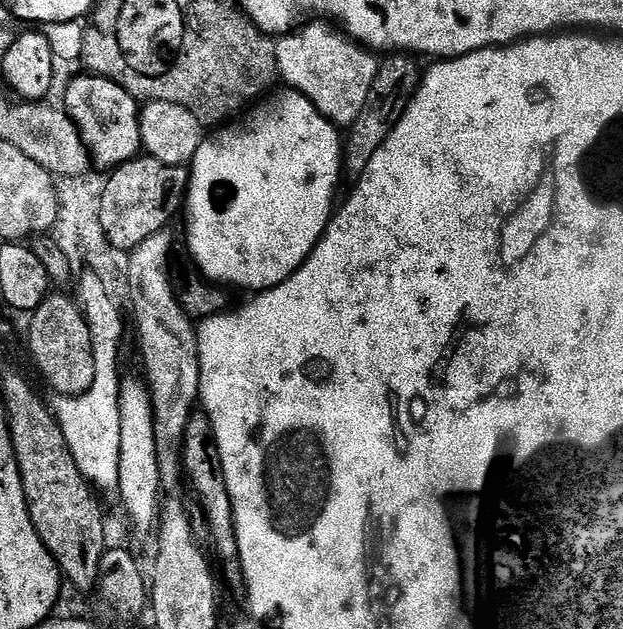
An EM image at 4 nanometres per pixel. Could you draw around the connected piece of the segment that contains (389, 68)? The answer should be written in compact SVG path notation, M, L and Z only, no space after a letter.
M388 54L380 60L380 69L378 74L374 74L374 86L370 86L366 106L354 123L347 125L346 135L342 140L342 172L345 177L359 178L364 173L370 158L388 136L389 127L408 109L408 102L422 75L422 68L416 63L417 57L412 54Z

